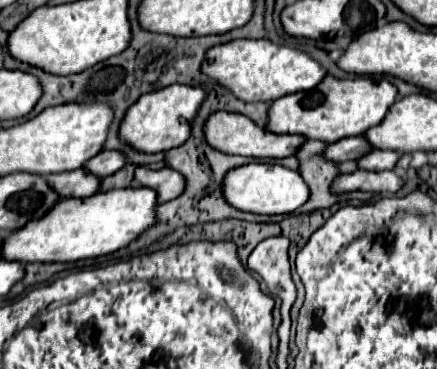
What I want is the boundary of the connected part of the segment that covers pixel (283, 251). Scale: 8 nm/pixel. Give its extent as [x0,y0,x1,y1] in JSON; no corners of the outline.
[248,236,296,338]

